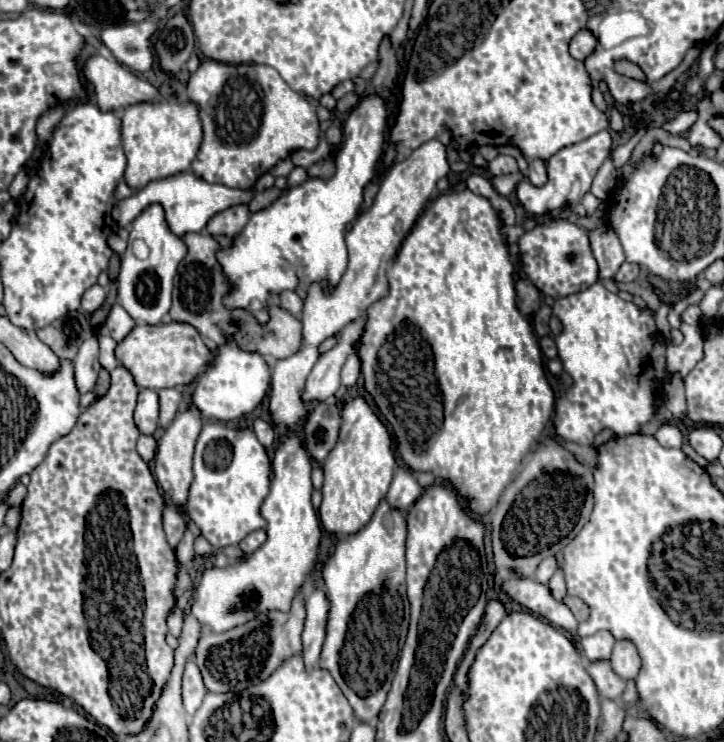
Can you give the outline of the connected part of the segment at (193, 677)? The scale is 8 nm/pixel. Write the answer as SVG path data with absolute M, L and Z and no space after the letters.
M188 661L184 667L184 677L182 677L182 701L184 701L188 715L196 713L196 709L200 707L206 693L208 691L204 687L200 669L196 667L194 661Z

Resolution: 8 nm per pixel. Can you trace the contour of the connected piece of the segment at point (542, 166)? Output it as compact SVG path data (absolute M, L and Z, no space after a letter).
M530 159L526 175L534 185L544 185L544 181L548 179L546 177L546 163L542 159Z

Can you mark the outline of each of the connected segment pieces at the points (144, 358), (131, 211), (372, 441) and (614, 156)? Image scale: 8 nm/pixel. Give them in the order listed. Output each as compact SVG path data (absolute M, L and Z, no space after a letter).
M162 323L162 325L136 325L126 339L116 347L116 359L126 367L138 387L164 389L190 385L210 363L212 353L202 341L200 333L186 323Z
M184 171L166 179L156 179L150 181L148 187L136 191L134 195L120 199L114 205L112 211L112 219L120 225L120 227L128 227L148 205L152 203L160 203L164 207L164 215L166 215L166 223L170 227L170 231L178 237L186 235L186 233L200 233L206 223L210 221L212 215L216 215L218 211L224 211L236 203L248 203L252 199L250 191L236 191L218 183L208 183L204 181L200 175L194 175L192 171Z
M362 395L344 403L338 441L324 461L324 499L318 509L324 529L344 535L360 531L360 527L364 527L364 523L372 517L376 505L386 497L394 467L396 459L392 451L392 437L370 403Z
M648 127L639 128L639 130L630 137L625 144L618 146L611 152L611 159L616 168L621 168L628 162L633 149L639 143L641 137L645 135L647 130Z

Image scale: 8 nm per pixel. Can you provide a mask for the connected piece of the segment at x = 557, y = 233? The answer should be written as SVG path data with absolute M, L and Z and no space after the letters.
M568 219L538 221L536 229L526 231L518 245L522 253L524 273L542 293L550 297L566 297L598 283L598 263L592 255L590 239L576 223Z

